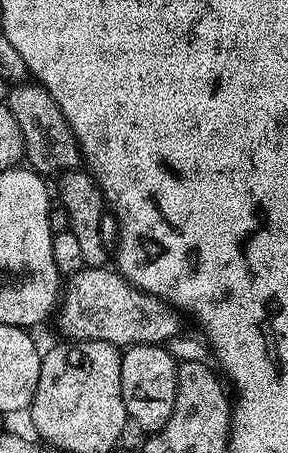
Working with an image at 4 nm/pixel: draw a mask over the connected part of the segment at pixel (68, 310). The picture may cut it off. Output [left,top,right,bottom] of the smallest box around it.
[59,267,182,346]

